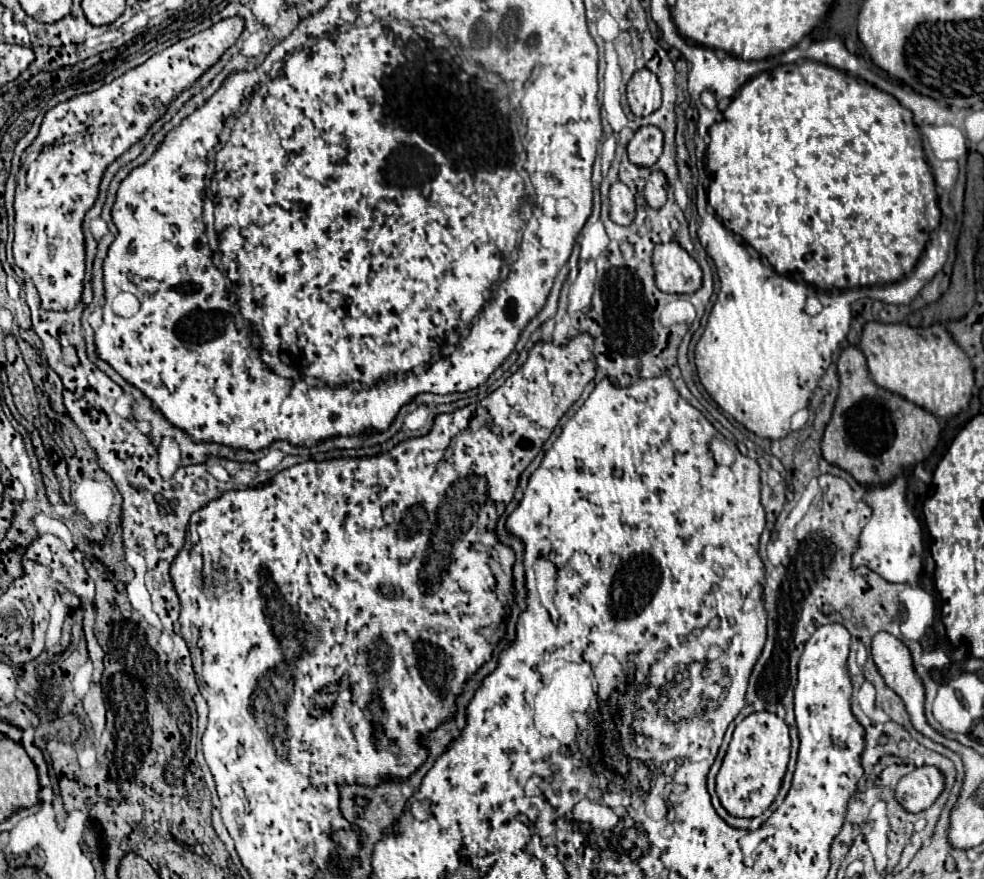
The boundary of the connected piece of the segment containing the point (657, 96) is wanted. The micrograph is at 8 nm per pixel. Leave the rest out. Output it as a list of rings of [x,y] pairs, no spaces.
[[[639,69],[627,83],[627,101],[637,117],[647,117],[661,105],[661,85],[649,69]]]

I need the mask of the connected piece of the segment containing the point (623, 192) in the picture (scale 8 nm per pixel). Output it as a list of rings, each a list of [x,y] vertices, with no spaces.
[[[615,181],[611,185],[611,221],[617,225],[629,225],[635,219],[635,197],[629,191],[629,187],[621,181]]]

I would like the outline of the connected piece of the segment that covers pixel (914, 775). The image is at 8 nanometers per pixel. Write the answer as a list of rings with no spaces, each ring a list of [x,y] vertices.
[[[925,765],[907,773],[895,787],[895,799],[909,813],[925,811],[943,791],[943,775],[937,767]]]

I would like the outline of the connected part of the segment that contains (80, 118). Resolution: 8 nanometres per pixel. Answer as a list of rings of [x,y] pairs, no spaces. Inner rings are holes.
[[[231,17],[223,19],[211,29],[197,33],[185,41],[171,45],[169,49],[149,57],[143,65],[123,73],[109,85],[85,95],[77,95],[57,107],[49,109],[37,139],[25,149],[19,171],[19,191],[15,193],[15,239],[13,239],[13,257],[15,263],[31,277],[35,283],[43,309],[53,311],[71,311],[83,293],[83,277],[85,277],[85,241],[83,241],[83,217],[93,207],[99,181],[109,163],[121,157],[133,143],[137,143],[151,123],[155,123],[169,107],[173,97],[177,97],[183,89],[191,87],[197,77],[201,77],[211,65],[215,65],[221,55],[239,39],[243,31],[243,19]]]

